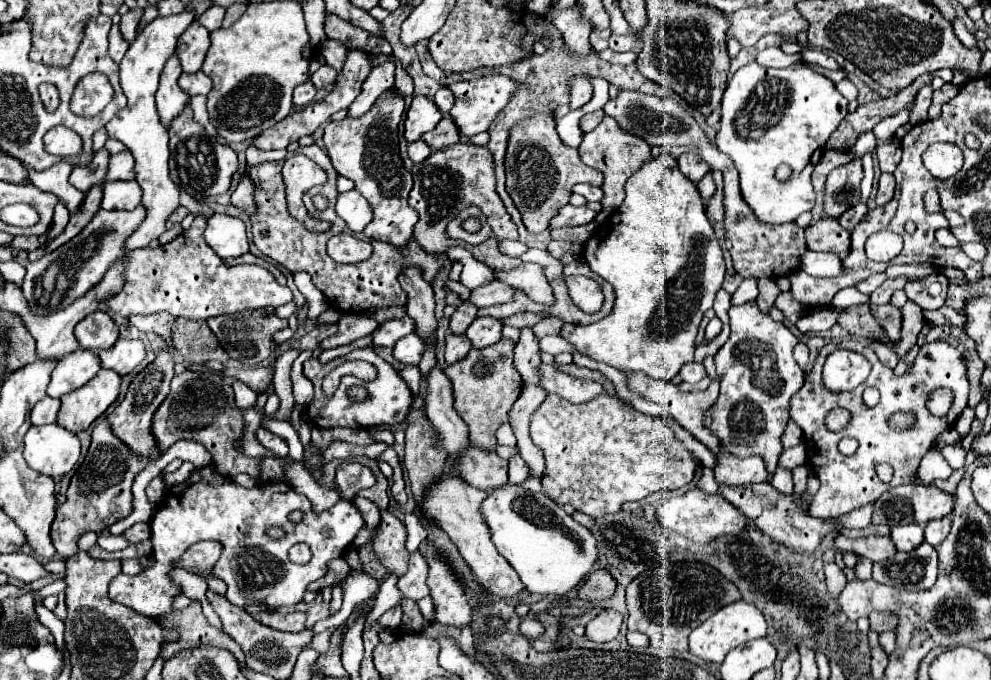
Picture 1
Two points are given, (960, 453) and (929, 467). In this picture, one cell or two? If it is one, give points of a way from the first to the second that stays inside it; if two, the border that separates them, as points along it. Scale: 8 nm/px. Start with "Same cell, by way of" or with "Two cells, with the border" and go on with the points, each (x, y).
Two cells, with the border (941, 451), (943, 459), (949, 464), (949, 467), (953, 471)

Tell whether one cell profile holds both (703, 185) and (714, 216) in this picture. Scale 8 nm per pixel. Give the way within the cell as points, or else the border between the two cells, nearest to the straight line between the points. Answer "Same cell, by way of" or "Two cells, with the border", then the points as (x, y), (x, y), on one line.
Two cells, with the border (706, 204), (712, 199), (712, 196), (714, 196), (714, 194), (716, 193), (716, 183), (712, 178), (711, 171)

